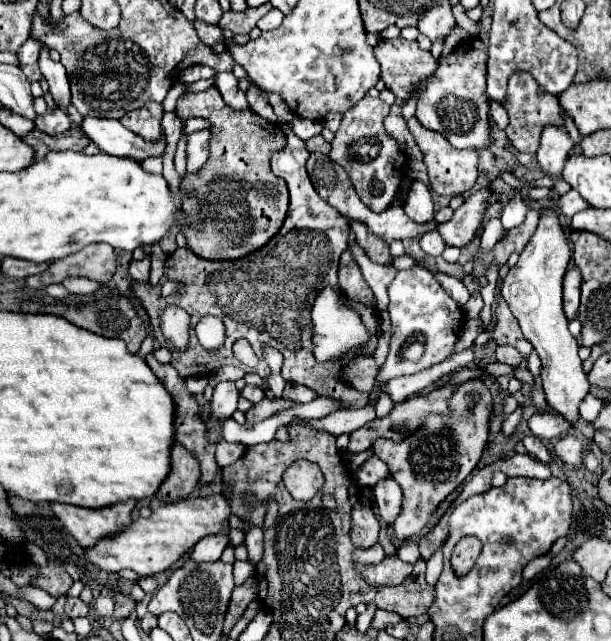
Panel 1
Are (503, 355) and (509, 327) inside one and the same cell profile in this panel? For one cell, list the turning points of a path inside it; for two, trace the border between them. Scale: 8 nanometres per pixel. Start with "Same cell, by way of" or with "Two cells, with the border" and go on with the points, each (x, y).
Two cells, with the border (498, 345), (513, 346), (513, 348), (516, 348), (524, 356), (525, 359)

